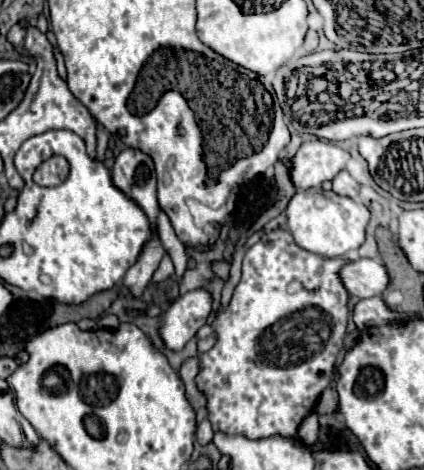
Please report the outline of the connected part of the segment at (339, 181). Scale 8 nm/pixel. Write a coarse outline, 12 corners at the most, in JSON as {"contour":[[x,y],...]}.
{"contour":[[348,171],[332,179],[332,191],[358,199],[358,183]]}

